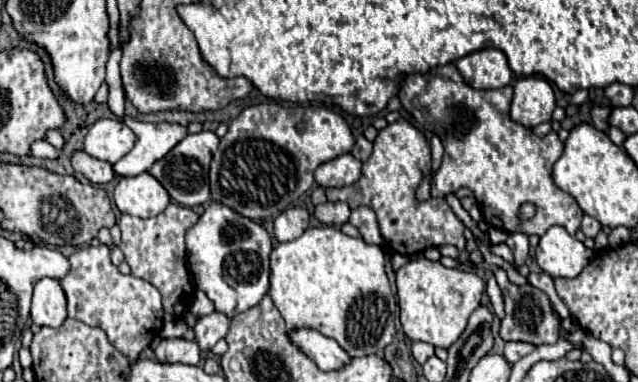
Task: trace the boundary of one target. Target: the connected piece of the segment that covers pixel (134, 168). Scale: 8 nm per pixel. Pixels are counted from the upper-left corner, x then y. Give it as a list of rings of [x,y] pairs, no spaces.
[[[127,116],[123,118],[123,122],[135,132],[137,142],[131,152],[127,152],[117,164],[113,164],[113,170],[119,176],[137,176],[141,172],[147,172],[153,162],[161,160],[173,146],[177,146],[187,136],[187,128],[181,124],[151,124]]]

